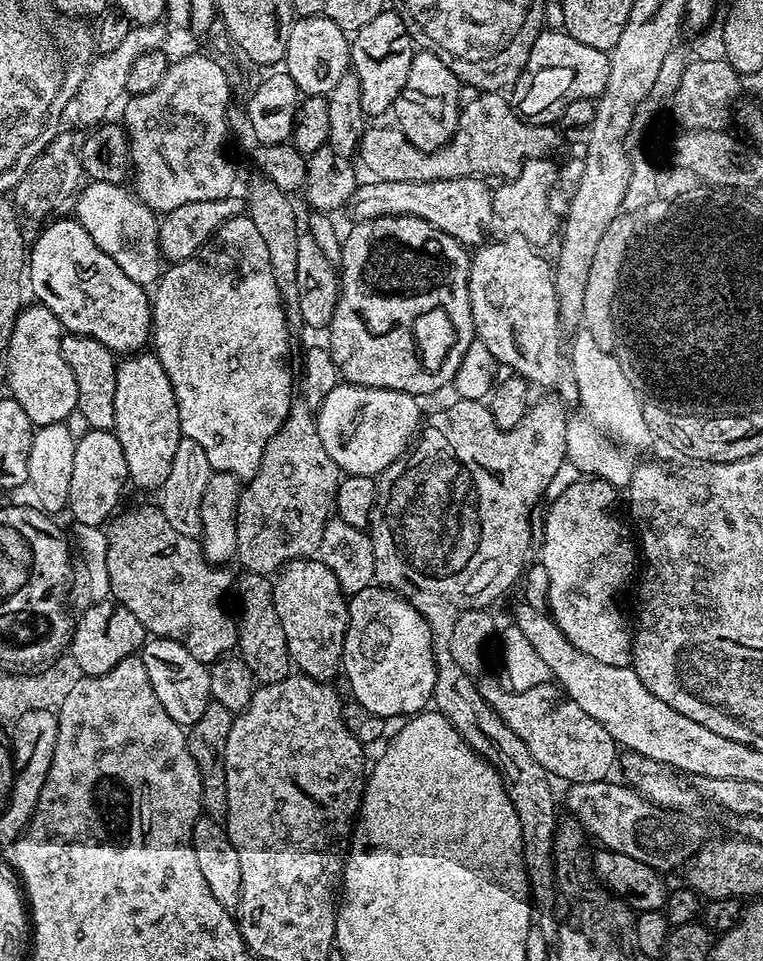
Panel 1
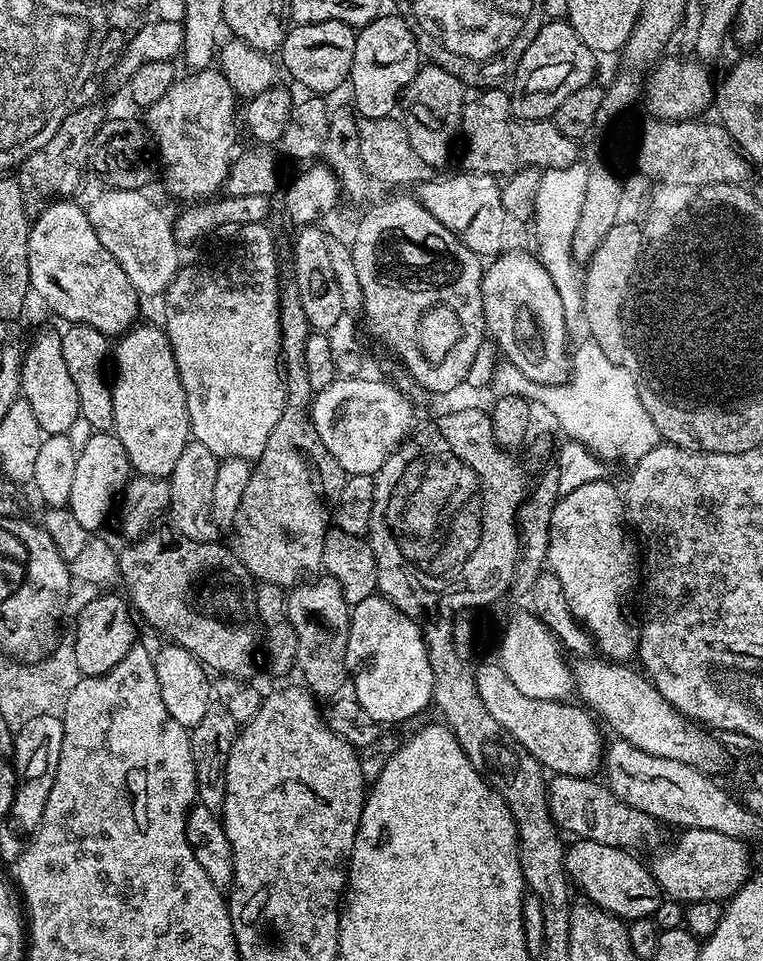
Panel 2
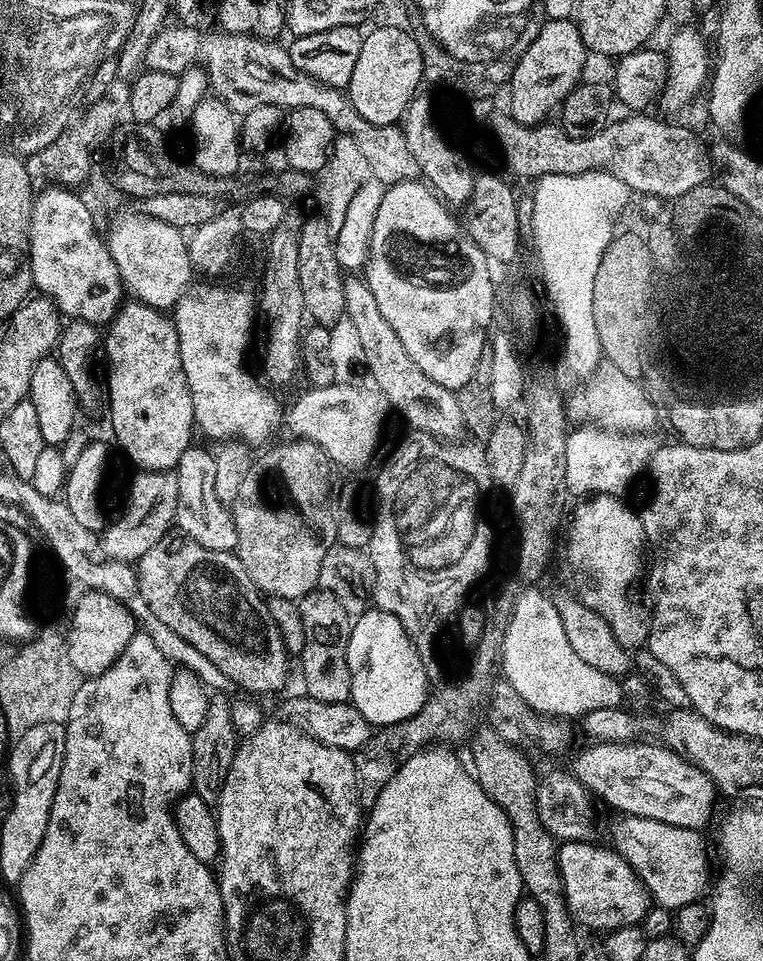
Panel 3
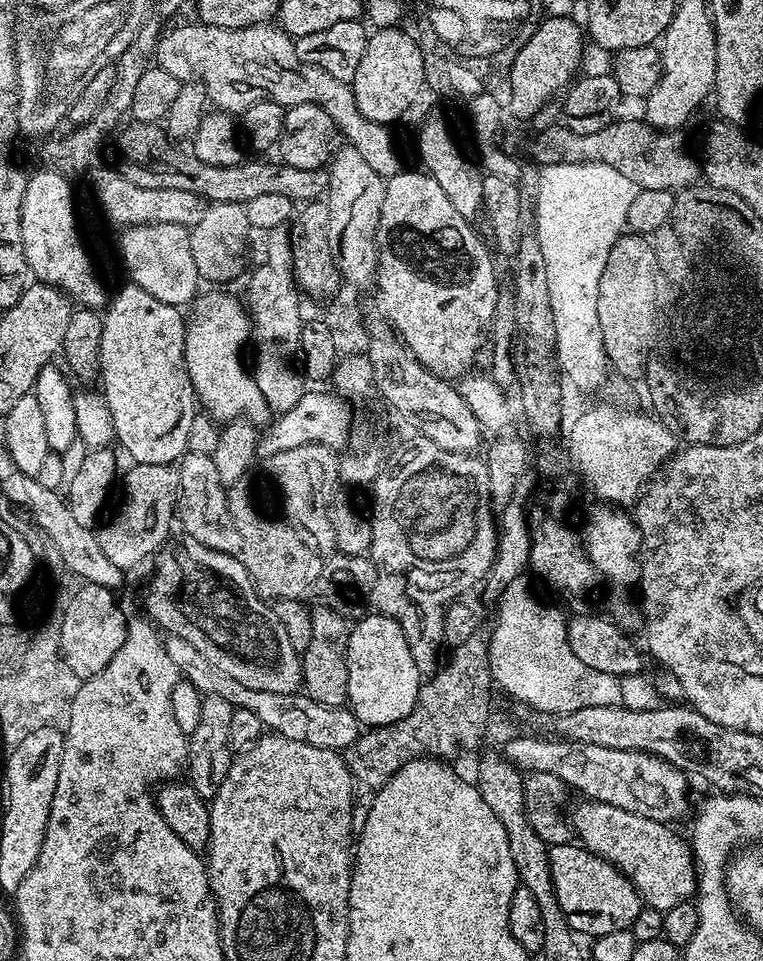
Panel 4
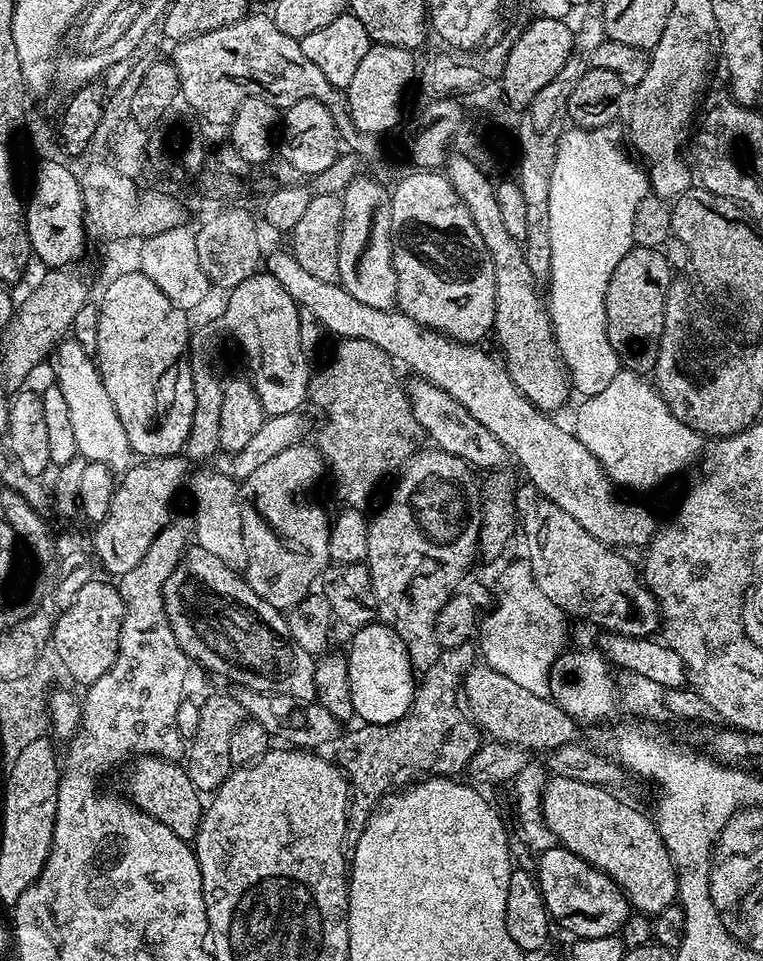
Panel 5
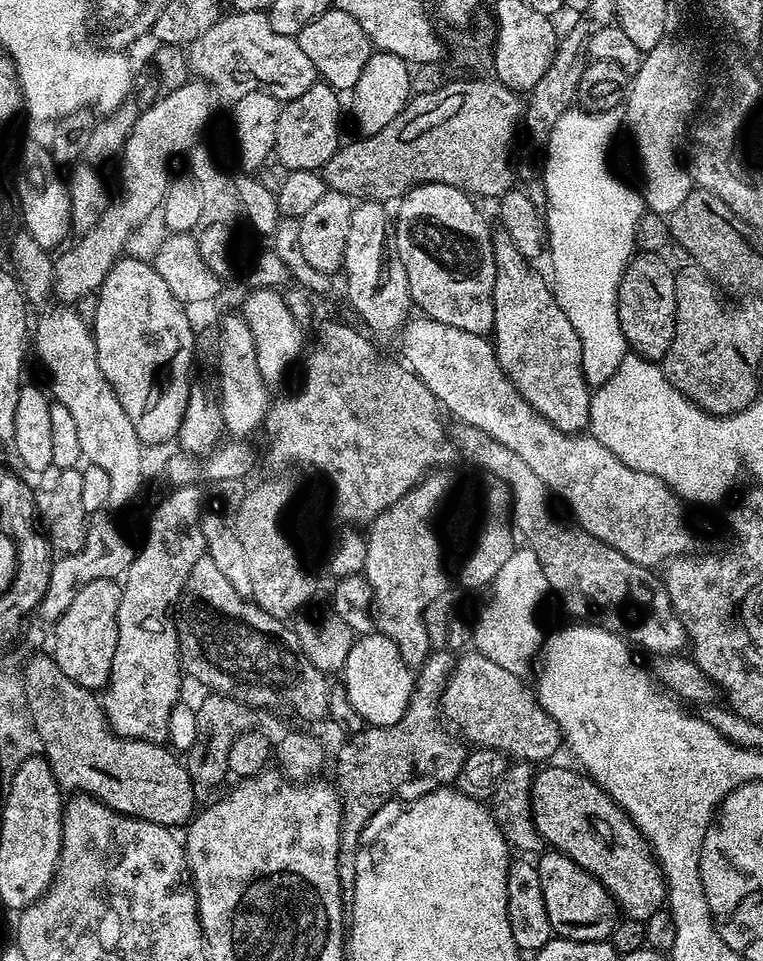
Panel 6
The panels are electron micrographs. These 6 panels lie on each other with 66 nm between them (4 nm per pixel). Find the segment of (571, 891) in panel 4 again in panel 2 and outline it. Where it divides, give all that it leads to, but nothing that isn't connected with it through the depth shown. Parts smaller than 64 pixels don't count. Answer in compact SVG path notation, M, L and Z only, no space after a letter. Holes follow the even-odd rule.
M577 839L572 843L564 853L564 871L568 873L569 881L584 891L583 899L587 903L595 904L625 922L655 917L662 893L651 867L645 861L643 864L635 851L593 840Z

